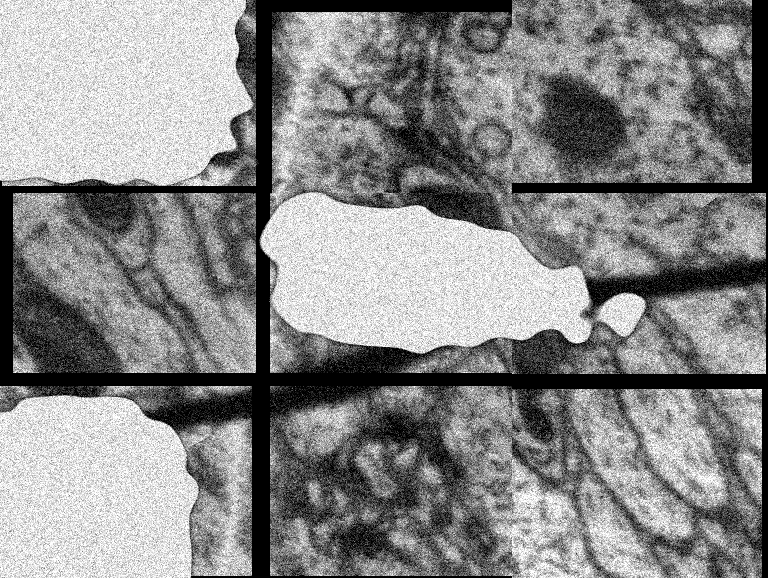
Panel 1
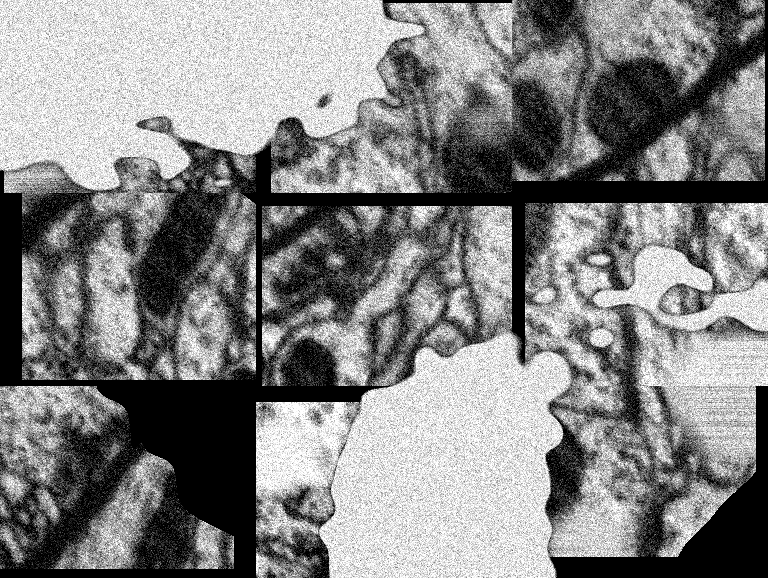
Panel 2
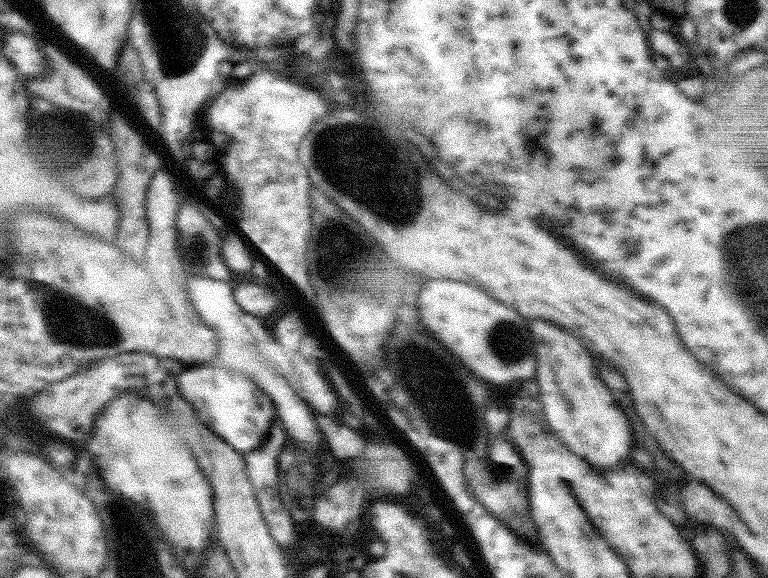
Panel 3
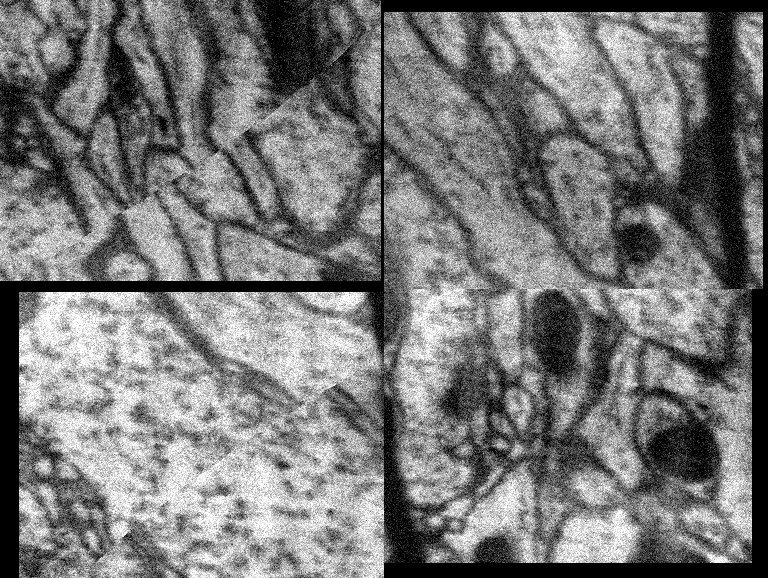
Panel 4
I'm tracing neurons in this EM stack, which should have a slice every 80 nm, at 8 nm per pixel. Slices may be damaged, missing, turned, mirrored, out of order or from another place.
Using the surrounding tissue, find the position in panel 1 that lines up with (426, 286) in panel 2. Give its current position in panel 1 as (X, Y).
(183, 274)

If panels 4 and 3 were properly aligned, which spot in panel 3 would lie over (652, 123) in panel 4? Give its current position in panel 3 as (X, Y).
(554, 486)

